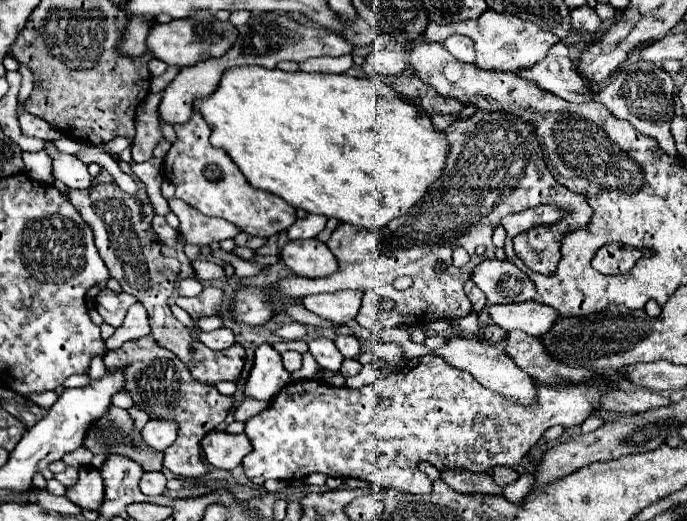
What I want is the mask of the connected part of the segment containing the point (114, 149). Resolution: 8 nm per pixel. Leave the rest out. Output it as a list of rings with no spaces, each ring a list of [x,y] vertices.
[[[114,138],[110,142],[98,146],[107,154],[119,154],[123,148],[131,148],[131,140],[129,138]]]

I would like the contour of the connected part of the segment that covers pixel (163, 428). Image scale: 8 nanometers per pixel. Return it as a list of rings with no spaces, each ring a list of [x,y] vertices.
[[[149,418],[149,422],[141,430],[141,436],[145,438],[145,442],[149,442],[149,446],[153,446],[153,450],[165,450],[175,442],[177,432],[179,432],[179,426],[175,420]]]

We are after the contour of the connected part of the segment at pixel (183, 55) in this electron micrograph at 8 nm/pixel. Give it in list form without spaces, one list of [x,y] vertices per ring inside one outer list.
[[[199,12],[187,18],[171,20],[167,24],[153,24],[147,36],[147,48],[157,60],[165,62],[167,66],[185,68],[195,66],[197,62],[209,58],[219,58],[233,46],[235,40],[237,40],[237,28],[231,22],[219,22],[207,12]]]

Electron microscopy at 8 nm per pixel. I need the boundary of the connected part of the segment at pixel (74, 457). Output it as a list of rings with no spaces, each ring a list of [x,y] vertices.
[[[81,446],[81,448],[77,448],[77,450],[73,450],[73,452],[67,452],[67,454],[63,454],[63,462],[67,464],[67,466],[75,466],[75,468],[81,468],[81,466],[87,466],[89,462],[91,462],[91,452],[85,448],[85,446]]]

